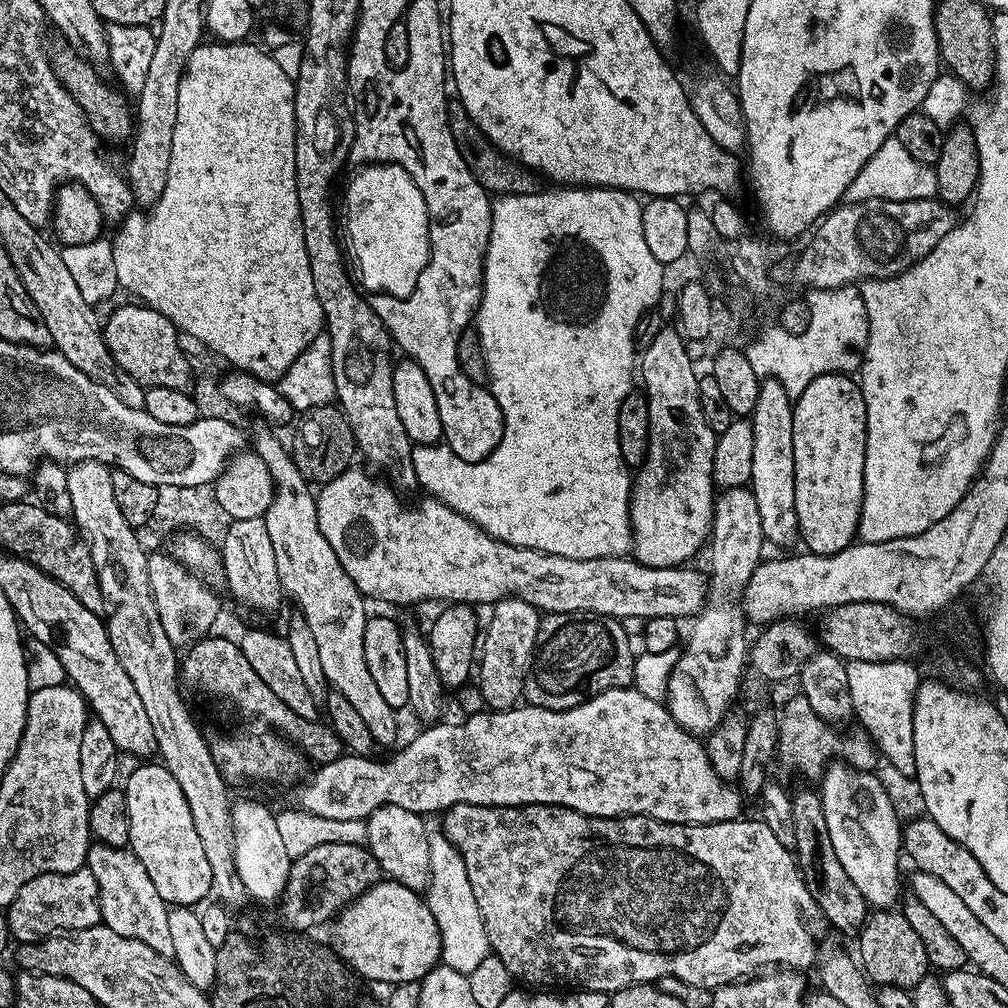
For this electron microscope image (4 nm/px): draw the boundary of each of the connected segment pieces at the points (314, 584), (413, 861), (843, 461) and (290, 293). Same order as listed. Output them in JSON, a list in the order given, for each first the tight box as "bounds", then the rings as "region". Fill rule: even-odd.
[{"bounds":[254,422,397,745],"region":[[[260,422],[256,428],[256,444],[254,450],[262,462],[275,477],[276,489],[270,506],[264,511],[266,530],[270,534],[270,542],[274,542],[274,563],[278,565],[280,587],[297,604],[299,615],[306,618],[306,626],[314,634],[314,642],[318,642],[318,654],[322,661],[324,677],[329,685],[366,722],[366,730],[376,739],[377,745],[392,744],[396,740],[397,709],[382,698],[378,686],[370,670],[366,670],[366,650],[364,635],[366,622],[370,612],[364,609],[365,597],[354,586],[354,582],[342,570],[342,562],[338,562],[338,554],[334,554],[330,542],[326,542],[322,530],[318,526],[318,510],[316,496],[309,481],[296,469],[292,461],[292,453],[276,436],[267,423]]]},{"bounds":[366,804,431,893],"region":[[[383,804],[367,818],[368,838],[366,847],[380,863],[380,871],[389,880],[397,880],[410,890],[423,893],[431,874],[430,849],[426,842],[425,817],[418,812],[402,810],[402,806]]]},{"bounds":[793,372,866,554],"region":[[[831,372],[830,374],[822,374],[818,378],[814,378],[814,382],[810,382],[810,386],[806,386],[806,390],[802,390],[802,394],[795,397],[793,408],[794,418],[794,510],[798,510],[798,526],[800,527],[800,540],[803,547],[813,554],[838,554],[842,550],[846,550],[857,539],[858,529],[860,526],[860,511],[862,510],[862,502],[864,501],[864,467],[866,466],[866,402],[864,395],[860,389],[859,383],[851,375],[842,372]]]},{"bounds":[114,41,325,382],"region":[[[235,41],[235,42],[202,42],[195,48],[194,54],[190,54],[188,59],[188,67],[184,70],[184,75],[180,78],[178,86],[178,122],[174,122],[174,150],[170,150],[170,170],[166,174],[166,190],[162,190],[162,194],[158,198],[156,204],[151,205],[150,212],[152,217],[144,224],[144,229],[140,232],[140,241],[137,242],[136,248],[115,249],[114,261],[118,272],[118,284],[125,292],[128,291],[129,297],[135,298],[139,303],[158,310],[163,316],[168,316],[177,329],[186,334],[194,334],[200,338],[202,342],[214,351],[222,354],[222,357],[228,361],[233,369],[241,372],[248,372],[250,375],[256,376],[265,382],[279,381],[280,377],[289,366],[298,358],[299,355],[314,342],[317,335],[322,332],[325,327],[324,311],[322,310],[322,302],[318,302],[318,294],[314,294],[314,274],[310,274],[310,258],[306,258],[306,246],[304,245],[304,231],[302,230],[302,214],[298,206],[298,186],[296,185],[296,90],[295,81],[285,75],[284,71],[276,63],[274,56],[265,49],[258,48],[256,50],[252,42]]]}]

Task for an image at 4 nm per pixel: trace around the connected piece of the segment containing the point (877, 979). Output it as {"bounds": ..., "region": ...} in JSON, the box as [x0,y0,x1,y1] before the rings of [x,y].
{"bounds":[858,911,930,990],"region":[[[873,911],[860,929],[858,939],[858,960],[863,967],[864,975],[873,985],[895,984],[898,988],[912,990],[929,975],[930,965],[926,958],[926,950],[922,946],[922,938],[918,938],[917,932],[910,927],[910,922],[906,922],[903,911]]]}

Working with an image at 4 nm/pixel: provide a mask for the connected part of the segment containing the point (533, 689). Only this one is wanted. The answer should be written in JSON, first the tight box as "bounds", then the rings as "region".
{"bounds":[523,612,636,710],"region":[[[593,612],[547,613],[540,622],[536,651],[528,677],[524,680],[523,699],[534,708],[566,710],[578,706],[599,692],[629,687],[634,678],[636,656],[624,628],[625,625],[614,616],[599,616]]]}

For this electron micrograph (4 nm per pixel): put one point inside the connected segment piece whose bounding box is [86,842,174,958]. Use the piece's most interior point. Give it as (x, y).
(130, 905)

